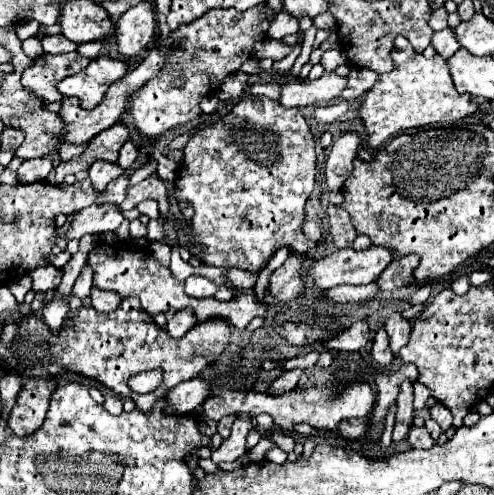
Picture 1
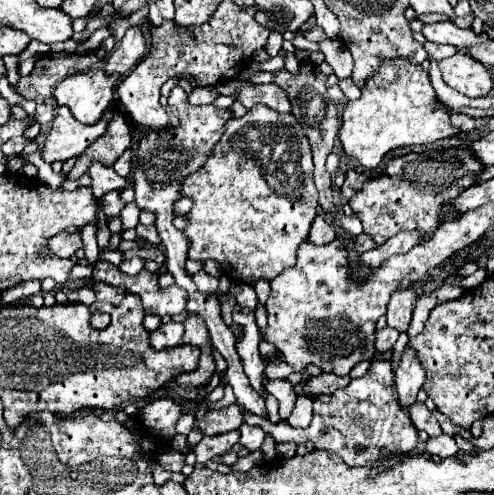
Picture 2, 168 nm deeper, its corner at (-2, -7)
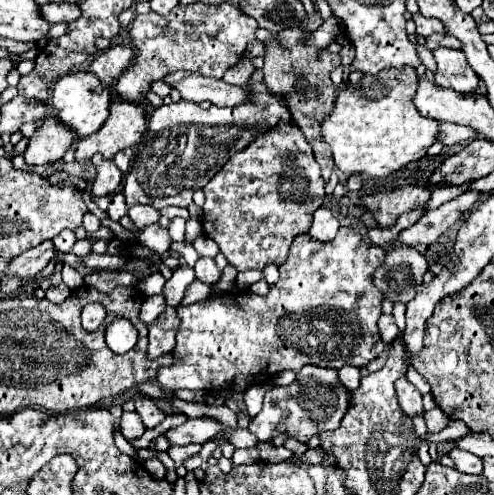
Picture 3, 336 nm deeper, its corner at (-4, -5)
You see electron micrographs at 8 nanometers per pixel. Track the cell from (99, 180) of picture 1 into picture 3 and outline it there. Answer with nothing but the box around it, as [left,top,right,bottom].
[91,155,123,197]

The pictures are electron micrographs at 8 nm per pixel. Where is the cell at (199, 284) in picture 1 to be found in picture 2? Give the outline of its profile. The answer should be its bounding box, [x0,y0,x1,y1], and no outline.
[193,271,219,295]

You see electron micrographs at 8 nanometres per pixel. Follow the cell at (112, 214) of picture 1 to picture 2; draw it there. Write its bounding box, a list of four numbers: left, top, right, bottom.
[49,229,81,257]

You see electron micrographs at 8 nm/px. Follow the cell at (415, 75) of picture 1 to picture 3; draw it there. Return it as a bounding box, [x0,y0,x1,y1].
[321,67,439,177]

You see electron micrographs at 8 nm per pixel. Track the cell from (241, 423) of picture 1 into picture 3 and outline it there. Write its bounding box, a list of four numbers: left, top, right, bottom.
[249,365,351,443]

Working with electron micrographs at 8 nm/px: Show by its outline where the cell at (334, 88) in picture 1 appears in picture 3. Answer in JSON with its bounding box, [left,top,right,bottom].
[163,71,251,107]

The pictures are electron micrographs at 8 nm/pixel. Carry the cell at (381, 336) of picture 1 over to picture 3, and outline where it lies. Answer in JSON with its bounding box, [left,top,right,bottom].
[379,315,399,345]

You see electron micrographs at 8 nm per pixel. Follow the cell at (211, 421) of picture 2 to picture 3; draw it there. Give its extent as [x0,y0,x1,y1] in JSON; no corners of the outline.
[163,417,221,445]

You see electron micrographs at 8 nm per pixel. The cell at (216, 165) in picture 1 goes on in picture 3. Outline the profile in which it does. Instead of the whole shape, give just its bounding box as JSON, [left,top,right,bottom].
[203,123,325,271]

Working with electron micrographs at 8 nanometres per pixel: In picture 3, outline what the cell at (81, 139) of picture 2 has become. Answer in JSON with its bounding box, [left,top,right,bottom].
[23,113,75,167]

